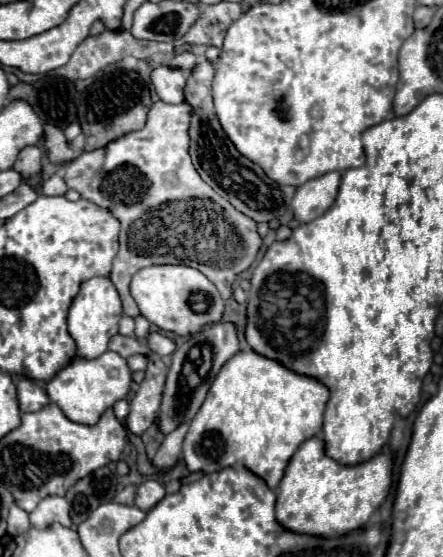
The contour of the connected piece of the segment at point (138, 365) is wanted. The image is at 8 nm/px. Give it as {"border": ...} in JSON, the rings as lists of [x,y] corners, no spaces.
{"border":[[[130,355],[128,359],[128,367],[130,371],[146,371],[146,365],[148,365],[148,355]]]}

